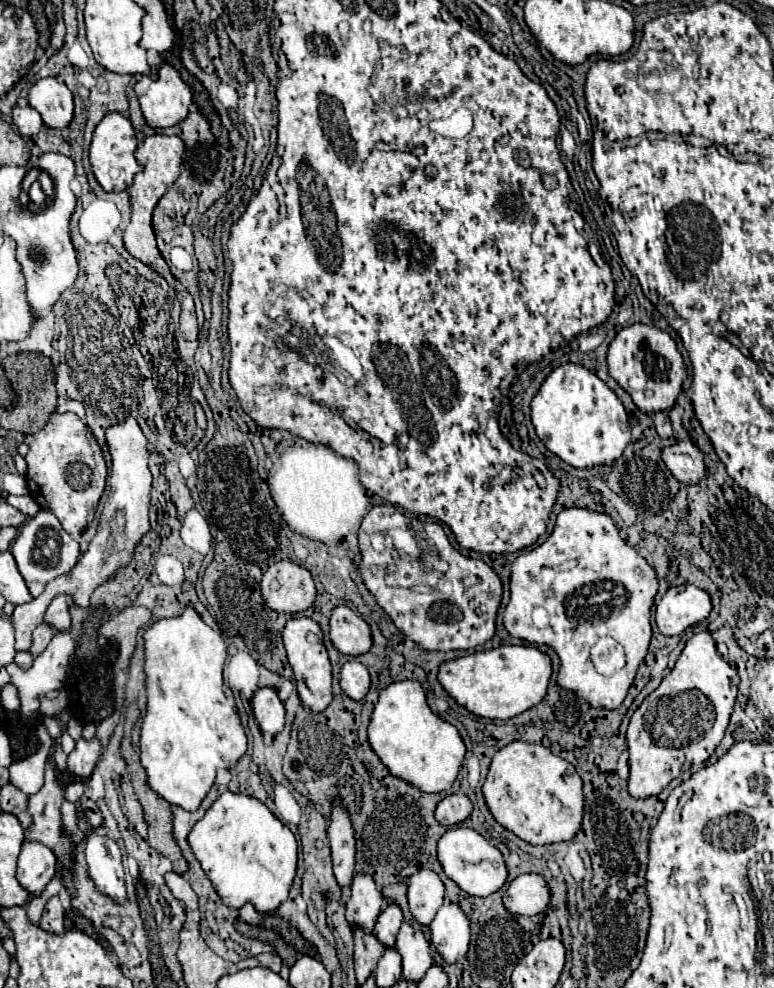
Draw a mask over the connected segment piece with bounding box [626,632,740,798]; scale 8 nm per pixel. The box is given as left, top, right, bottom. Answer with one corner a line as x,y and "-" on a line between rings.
698,632
686,642
674,670
630,718
626,734
630,750
628,792
634,798
660,794
684,766
702,764
710,758
724,738
738,684
736,668
722,658
708,632

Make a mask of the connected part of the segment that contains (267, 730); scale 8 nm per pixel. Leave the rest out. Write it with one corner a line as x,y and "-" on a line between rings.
258,688
252,700
252,710
264,734
278,734
284,728
284,704
278,698
276,688

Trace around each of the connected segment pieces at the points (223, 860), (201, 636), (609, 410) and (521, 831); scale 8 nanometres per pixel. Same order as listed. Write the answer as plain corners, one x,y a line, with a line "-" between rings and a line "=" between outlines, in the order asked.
234,792
220,794
218,800
204,814
204,818
194,824
188,840
202,870
210,876
216,892
222,896
226,906
242,908
246,902
252,902
258,912
274,912
288,898
292,880
296,876
298,842
290,828
282,824
260,800
=
186,608
184,614
178,616
178,618
162,618
158,622
154,622
144,632
144,646
146,646
144,672
146,672
146,686
148,686
148,710
146,710
142,732
140,732
140,762
146,768
148,784
150,784
150,788
154,792
158,792
170,804
176,804
176,806
180,806
184,810
196,810
200,806
200,802
206,798
206,794
210,792
210,788
214,784
214,778
216,778
216,772
220,768
232,768
246,752
246,732
240,726
236,700
232,696
232,690
224,684
224,678
222,678
222,666
224,666
224,660
226,660
226,644
224,644
224,640
222,640
222,636
218,632
214,632
210,626
206,626
202,622
202,618
198,616
198,612
194,608
=
574,362
560,364
546,376
530,410
538,438
574,468
612,464
630,442
628,414
618,396
594,372
=
510,742
492,758
482,786
486,804
498,824
530,844
554,844
572,840
584,816
582,778
564,758
552,754
542,744

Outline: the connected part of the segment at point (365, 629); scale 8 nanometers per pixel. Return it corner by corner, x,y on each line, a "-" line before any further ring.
348,606
334,608
330,618
330,638
336,650
348,656
360,656
372,648
370,626

